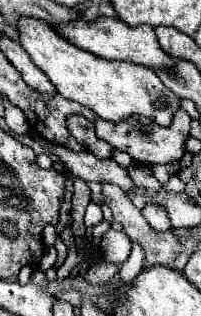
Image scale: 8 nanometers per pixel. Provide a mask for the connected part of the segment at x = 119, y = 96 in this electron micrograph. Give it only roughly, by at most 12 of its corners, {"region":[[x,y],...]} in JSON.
{"region":[[19,18],[23,50],[63,98],[119,122],[171,124],[181,98],[149,68],[111,62]]}

